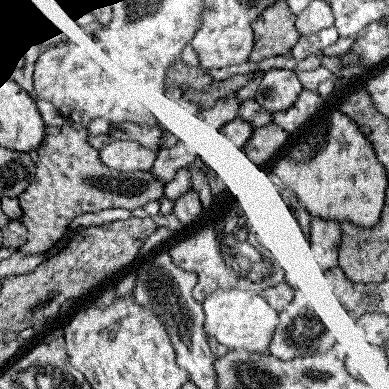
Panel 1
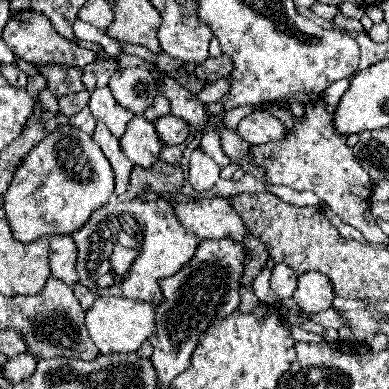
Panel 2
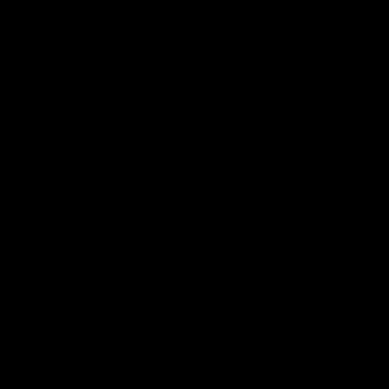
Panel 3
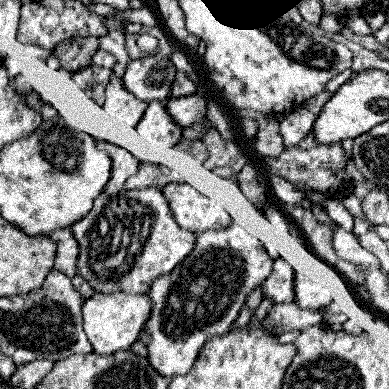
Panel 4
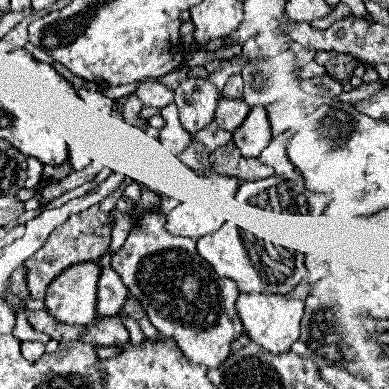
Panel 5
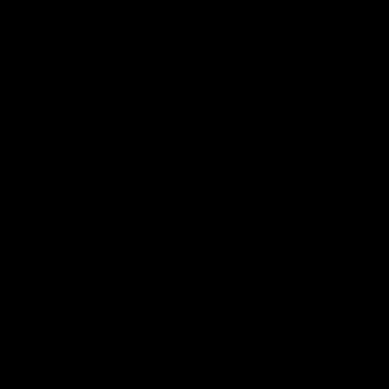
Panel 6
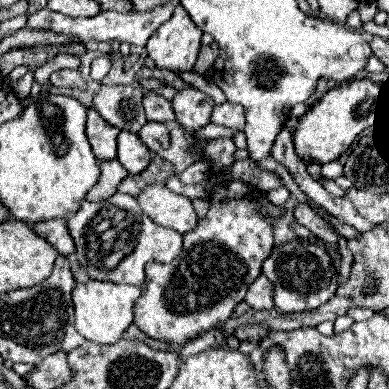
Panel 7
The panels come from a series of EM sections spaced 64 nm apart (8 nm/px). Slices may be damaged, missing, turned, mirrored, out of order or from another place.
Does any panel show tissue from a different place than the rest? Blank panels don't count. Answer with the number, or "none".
none

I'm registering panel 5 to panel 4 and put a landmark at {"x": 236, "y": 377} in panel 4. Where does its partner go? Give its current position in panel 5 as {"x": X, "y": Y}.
{"x": 144, "y": 377}

